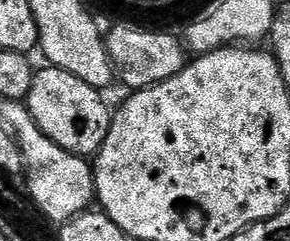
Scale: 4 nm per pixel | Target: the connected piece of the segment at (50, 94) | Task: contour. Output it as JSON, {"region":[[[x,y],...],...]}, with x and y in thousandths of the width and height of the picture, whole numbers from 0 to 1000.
{"region":[[[166,274],[128,286],[90,436],[131,531],[186,581],[186,598],[245,639],[328,647],[352,614],[386,510],[390,461],[372,456],[359,402],[348,378],[297,349],[297,332],[269,332],[269,315],[241,315],[241,299],[214,299],[197,274]]]}

